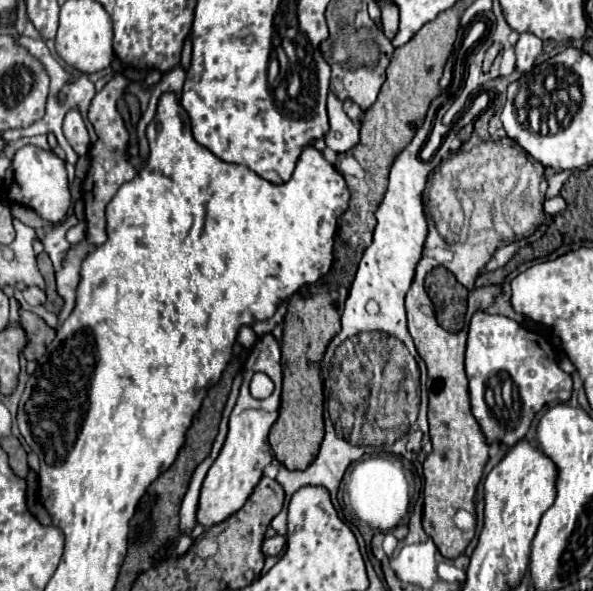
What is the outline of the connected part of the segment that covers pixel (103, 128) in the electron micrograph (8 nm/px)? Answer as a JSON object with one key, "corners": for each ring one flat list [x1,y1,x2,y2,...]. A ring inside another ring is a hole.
{"corners":[[117,73,95,95,95,99,91,101,91,107,89,107,89,121,93,123,95,131,99,135,99,141,89,151,91,167,89,167,89,173,83,181,83,199,85,199,85,215,87,215,87,239,91,239,93,245,103,245,105,239,107,239,107,231,105,231,105,207,107,207,107,203,113,199,113,195,121,187,121,183,131,181,135,177,135,171,137,171,125,157,129,135,127,135,123,119,121,119,121,115,117,113,117,107,115,107,117,99,123,95,125,87,127,87,127,79,121,73]]}

